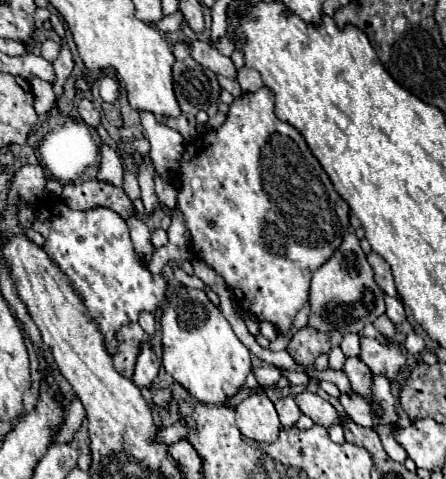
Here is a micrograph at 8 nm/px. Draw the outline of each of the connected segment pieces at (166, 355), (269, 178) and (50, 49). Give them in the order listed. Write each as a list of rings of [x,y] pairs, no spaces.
[[[180,287],[168,297],[168,305],[162,311],[162,343],[164,343],[164,353],[162,353],[162,365],[166,373],[174,377],[176,383],[180,383],[196,401],[204,405],[220,405],[228,397],[236,395],[238,389],[244,385],[250,369],[250,351],[242,341],[236,337],[232,331],[230,323],[226,317],[220,313],[220,309],[206,297],[204,291],[200,289],[188,289]]]
[[[260,87],[254,93],[244,93],[242,99],[234,99],[234,103],[230,105],[230,113],[226,117],[226,123],[216,129],[210,131],[202,137],[198,137],[194,143],[188,145],[188,149],[182,155],[182,167],[180,167],[180,191],[178,191],[178,209],[184,213],[186,225],[192,233],[192,249],[194,255],[204,261],[208,267],[212,267],[218,275],[224,277],[226,285],[230,287],[230,291],[236,297],[236,303],[252,313],[258,321],[270,321],[276,325],[276,329],[280,333],[288,333],[296,313],[300,311],[300,307],[308,301],[308,291],[310,291],[310,279],[312,273],[328,261],[328,257],[340,247],[344,233],[348,233],[350,223],[348,223],[348,215],[350,215],[350,207],[348,203],[338,195],[338,191],[332,187],[326,171],[322,169],[322,165],[318,163],[318,159],[312,155],[310,147],[306,145],[304,137],[300,135],[300,131],[296,127],[292,127],[290,123],[284,123],[276,117],[274,113],[274,93],[268,87]]]
[[[44,41],[42,43],[42,57],[46,59],[46,61],[54,61],[56,57],[58,57],[58,51],[60,51],[60,45],[58,43],[54,43],[54,41]]]

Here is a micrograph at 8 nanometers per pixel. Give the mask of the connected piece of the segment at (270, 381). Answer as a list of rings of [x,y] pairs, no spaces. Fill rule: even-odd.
[[[268,365],[268,367],[256,369],[254,375],[256,375],[256,379],[258,379],[258,383],[260,383],[262,387],[272,387],[272,385],[278,383],[278,379],[282,377],[282,371],[280,371],[278,367],[274,367],[274,365]]]

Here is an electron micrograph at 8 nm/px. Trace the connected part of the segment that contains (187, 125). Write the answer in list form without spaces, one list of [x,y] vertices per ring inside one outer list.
[[[178,41],[172,45],[172,53],[176,57],[176,63],[172,67],[174,71],[174,91],[176,91],[176,99],[180,103],[180,109],[182,109],[182,115],[176,117],[176,119],[168,119],[168,117],[158,117],[158,121],[164,121],[168,127],[172,129],[178,129],[178,133],[182,137],[186,137],[186,141],[190,143],[194,137],[196,137],[196,113],[200,109],[208,109],[212,103],[218,101],[218,95],[220,95],[220,85],[218,85],[218,79],[216,79],[216,73],[212,73],[210,69],[206,69],[204,65],[196,63],[188,51],[188,41]]]

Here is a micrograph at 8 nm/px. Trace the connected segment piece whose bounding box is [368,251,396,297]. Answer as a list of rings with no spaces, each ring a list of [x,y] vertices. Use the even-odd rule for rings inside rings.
[[[370,253],[368,255],[368,263],[370,267],[374,269],[374,275],[376,275],[376,283],[378,287],[390,295],[390,297],[396,297],[396,285],[394,285],[394,277],[392,277],[392,271],[390,271],[390,265],[378,255],[378,253]]]

